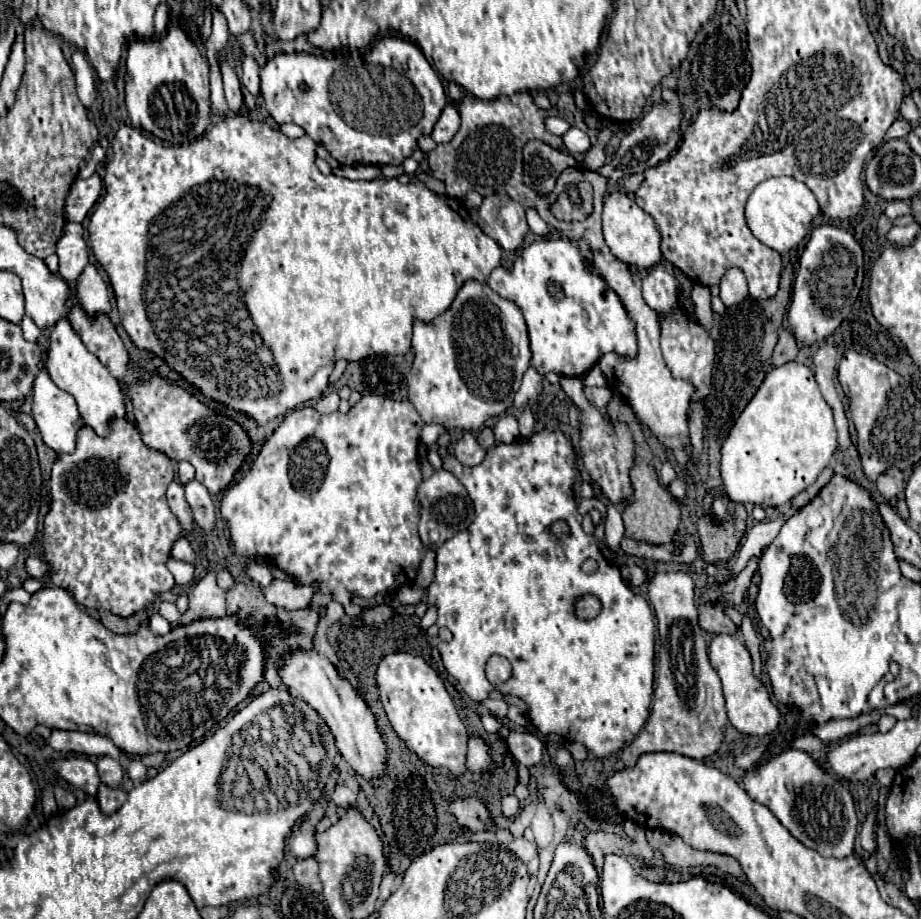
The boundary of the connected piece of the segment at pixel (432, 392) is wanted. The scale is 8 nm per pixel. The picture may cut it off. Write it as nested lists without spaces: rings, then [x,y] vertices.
[[[466,281],[452,307],[438,315],[432,323],[414,323],[414,367],[408,377],[408,399],[420,413],[424,423],[438,423],[444,427],[458,427],[478,431],[490,417],[502,415],[510,409],[522,375],[530,367],[530,341],[526,321],[516,303],[502,299],[486,283]]]

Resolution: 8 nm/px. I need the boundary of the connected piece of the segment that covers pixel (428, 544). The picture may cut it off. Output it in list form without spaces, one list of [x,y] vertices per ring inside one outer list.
[[[444,469],[434,471],[430,479],[424,479],[418,485],[416,499],[420,505],[418,531],[420,531],[422,545],[426,549],[440,547],[446,539],[450,539],[458,531],[464,531],[474,521],[474,505],[472,505],[472,499],[468,497],[468,493],[464,491],[464,485],[452,473],[448,473]]]

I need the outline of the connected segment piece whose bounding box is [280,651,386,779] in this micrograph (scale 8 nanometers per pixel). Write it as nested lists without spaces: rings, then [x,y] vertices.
[[[296,651],[284,659],[280,675],[290,693],[296,699],[304,699],[326,721],[336,739],[338,751],[352,765],[352,769],[364,779],[376,779],[376,775],[380,775],[380,767],[384,767],[384,741],[380,739],[376,719],[366,701],[338,673],[338,669],[334,669],[332,663],[318,651]]]

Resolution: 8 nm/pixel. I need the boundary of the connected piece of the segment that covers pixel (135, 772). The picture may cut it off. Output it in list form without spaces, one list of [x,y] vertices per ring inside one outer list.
[[[134,757],[134,759],[130,759],[130,763],[128,763],[128,775],[130,775],[130,779],[134,781],[134,783],[140,783],[144,777],[146,777],[146,767],[142,765],[142,761],[138,759],[138,757]]]

